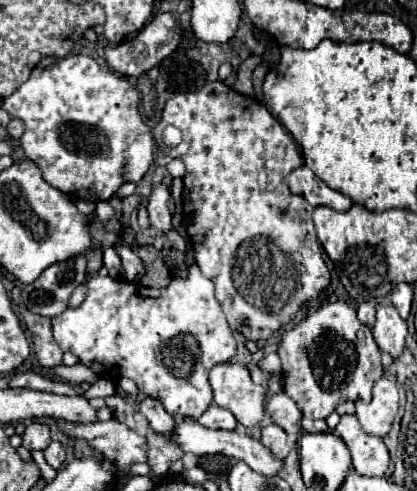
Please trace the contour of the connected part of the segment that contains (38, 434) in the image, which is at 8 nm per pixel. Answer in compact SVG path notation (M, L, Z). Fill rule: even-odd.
M30 424L22 434L22 446L28 450L44 450L50 444L50 428L44 424Z

